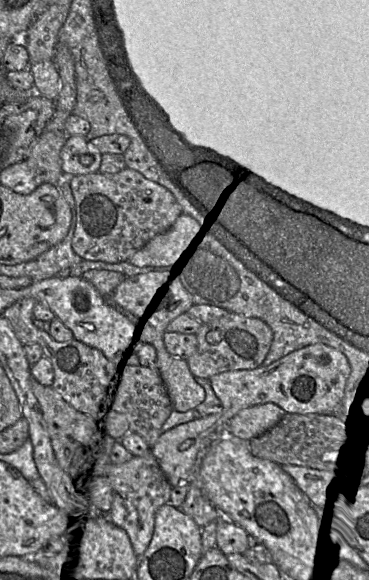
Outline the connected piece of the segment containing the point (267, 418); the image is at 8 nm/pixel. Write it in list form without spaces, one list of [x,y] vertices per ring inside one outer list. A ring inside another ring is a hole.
[[[274,403],[248,407],[230,420],[228,430],[234,437],[250,441],[274,427],[286,414]]]

